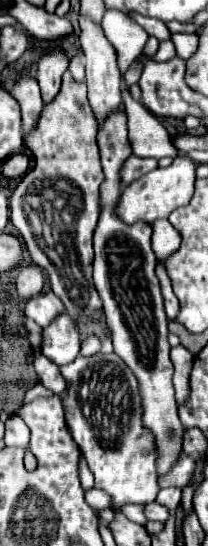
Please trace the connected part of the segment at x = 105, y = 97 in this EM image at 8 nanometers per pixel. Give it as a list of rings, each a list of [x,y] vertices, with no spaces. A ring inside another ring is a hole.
[[[79,16],[79,28],[81,28],[79,42],[85,54],[85,68],[87,68],[85,84],[89,88],[89,102],[91,102],[91,108],[95,110],[97,120],[101,122],[111,110],[115,110],[115,106],[121,104],[121,70],[117,66],[117,52],[113,44],[105,38],[103,28],[95,24],[91,18]]]

